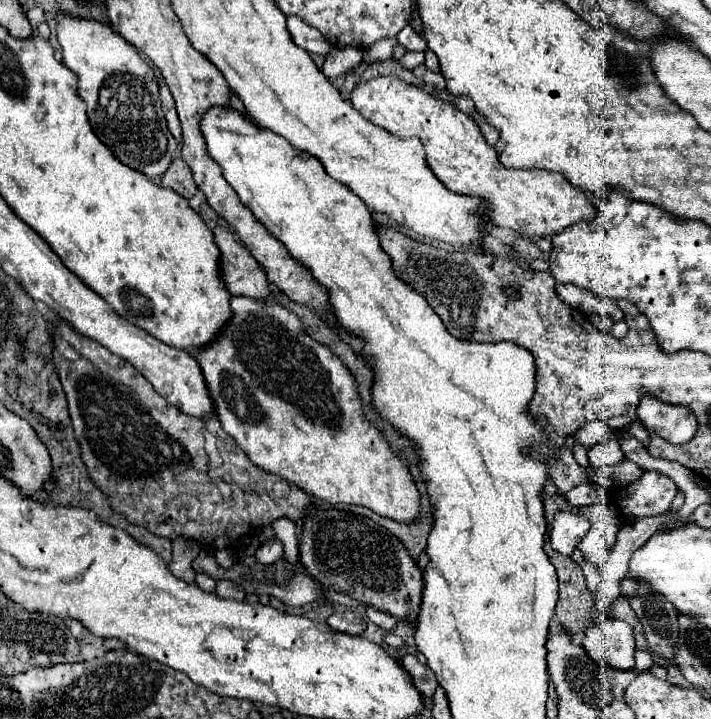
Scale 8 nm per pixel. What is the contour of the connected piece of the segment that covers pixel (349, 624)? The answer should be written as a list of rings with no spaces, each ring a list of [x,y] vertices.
[[[341,611],[341,613],[333,613],[327,619],[327,625],[331,625],[335,631],[339,633],[347,633],[347,635],[359,635],[365,629],[365,619],[361,615],[357,615],[355,611]]]

